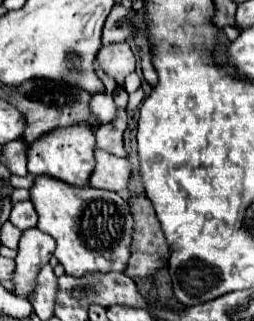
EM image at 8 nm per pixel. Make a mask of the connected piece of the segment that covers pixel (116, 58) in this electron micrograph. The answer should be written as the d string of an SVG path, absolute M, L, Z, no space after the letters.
M125 42L101 46L101 50L97 54L97 60L103 66L103 70L117 80L117 84L123 84L125 76L131 74L137 66L137 58L131 52L129 44L125 44Z

